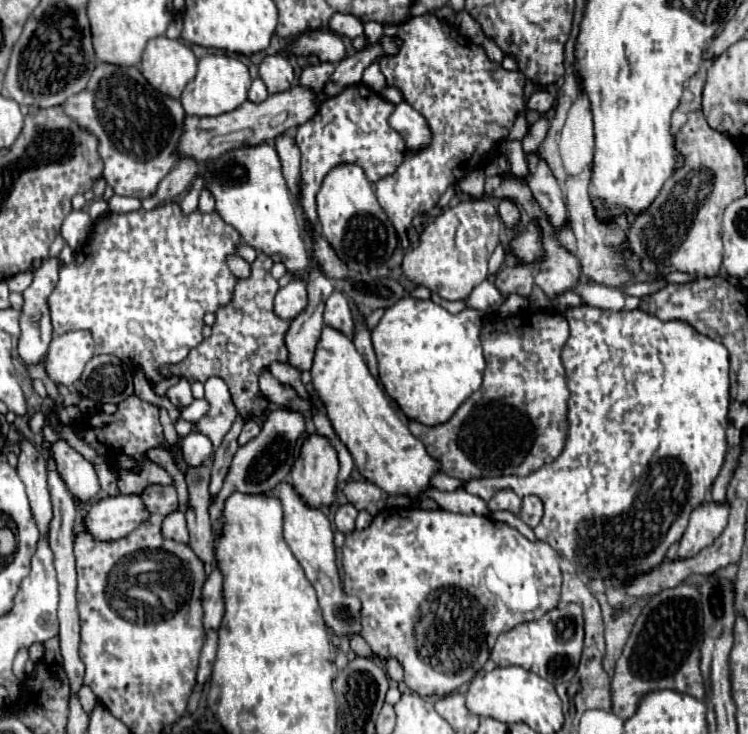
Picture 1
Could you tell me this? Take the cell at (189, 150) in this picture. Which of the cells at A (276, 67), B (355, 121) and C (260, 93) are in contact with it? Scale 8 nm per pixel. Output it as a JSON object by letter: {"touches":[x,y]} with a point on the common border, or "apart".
{"A":{"touches":[281,91]},"B":{"touches":[306,121]},"C":{"touches":[258,102]}}

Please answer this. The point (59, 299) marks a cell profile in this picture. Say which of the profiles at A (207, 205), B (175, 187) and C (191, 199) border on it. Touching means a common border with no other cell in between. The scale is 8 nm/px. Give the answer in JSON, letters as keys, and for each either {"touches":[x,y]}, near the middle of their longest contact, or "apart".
{"A":{"touches":[204,213]},"B":{"touches":[159,205]},"C":{"touches":[182,212]}}

